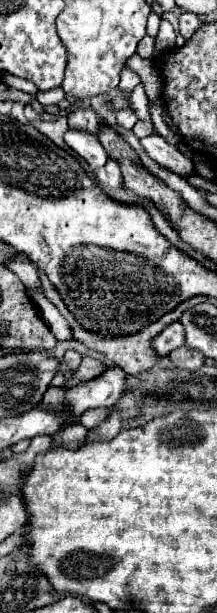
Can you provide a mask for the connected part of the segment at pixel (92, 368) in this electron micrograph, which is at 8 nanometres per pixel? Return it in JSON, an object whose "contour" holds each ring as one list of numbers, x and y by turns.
{"contour":[[84,356,80,368,78,368,76,374,74,374,74,378,96,378,96,376,100,376,104,370,106,370,106,366,104,366,102,362]]}

